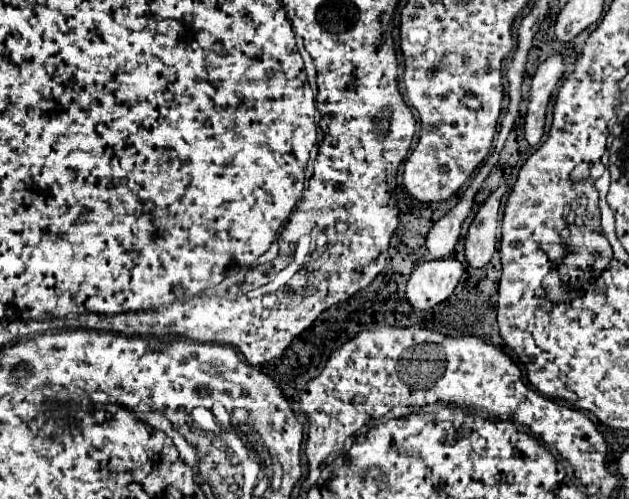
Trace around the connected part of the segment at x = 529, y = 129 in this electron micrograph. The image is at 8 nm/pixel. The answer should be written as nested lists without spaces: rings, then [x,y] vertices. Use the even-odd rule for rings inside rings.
[[[561,54],[549,56],[545,62],[539,64],[533,82],[531,82],[531,96],[527,108],[527,124],[525,124],[525,138],[531,146],[539,144],[545,128],[545,114],[551,96],[555,94],[559,80],[565,74],[565,60]]]

